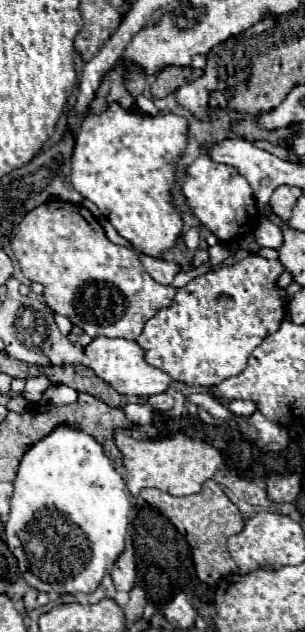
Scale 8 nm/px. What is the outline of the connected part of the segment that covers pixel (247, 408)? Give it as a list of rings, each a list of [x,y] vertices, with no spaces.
[[[229,401],[229,403],[225,403],[225,407],[237,415],[251,415],[257,411],[257,407],[251,401]]]

